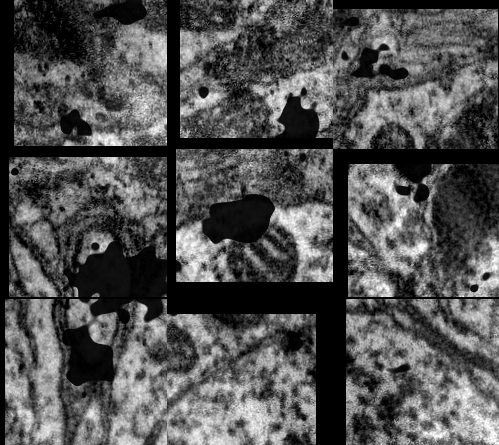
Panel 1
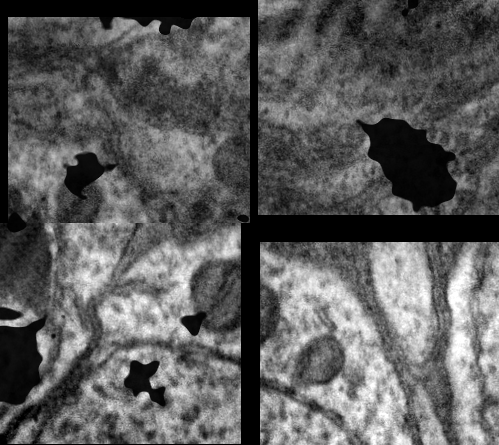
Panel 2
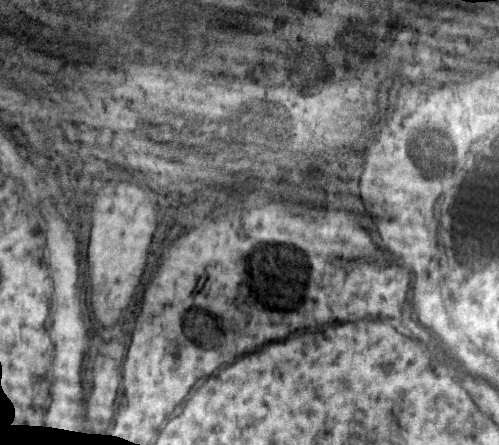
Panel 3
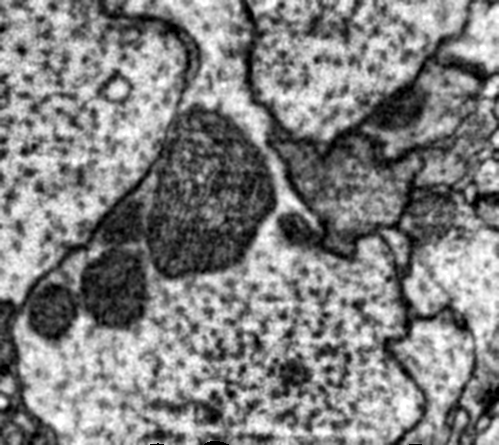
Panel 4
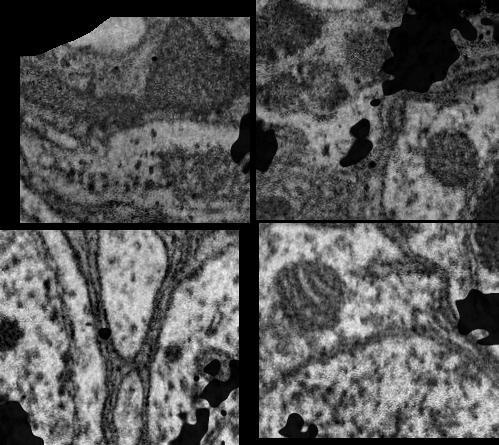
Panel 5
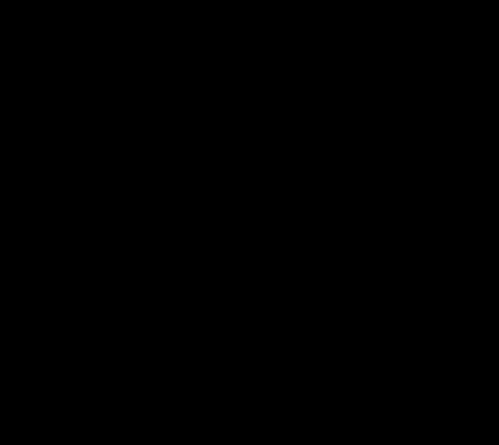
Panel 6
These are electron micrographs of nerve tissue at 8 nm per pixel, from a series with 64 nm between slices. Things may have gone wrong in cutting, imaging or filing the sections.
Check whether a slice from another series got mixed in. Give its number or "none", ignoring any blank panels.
4

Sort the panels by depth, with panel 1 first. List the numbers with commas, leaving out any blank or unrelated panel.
1, 2, 3, 5

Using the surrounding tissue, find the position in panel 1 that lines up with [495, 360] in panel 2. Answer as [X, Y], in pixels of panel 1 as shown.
[17, 361]

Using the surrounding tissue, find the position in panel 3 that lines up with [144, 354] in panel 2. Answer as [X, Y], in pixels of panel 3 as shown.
[363, 331]

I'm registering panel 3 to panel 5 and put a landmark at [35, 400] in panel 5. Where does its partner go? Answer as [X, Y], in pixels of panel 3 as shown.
[16, 345]

